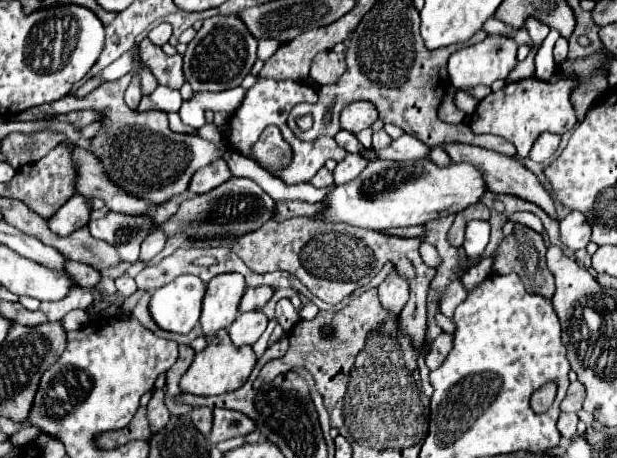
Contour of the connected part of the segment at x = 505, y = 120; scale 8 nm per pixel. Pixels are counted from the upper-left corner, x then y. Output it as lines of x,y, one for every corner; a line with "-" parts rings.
525,78
519,82
509,82
503,90
491,92
483,98
471,118
471,128
475,134
497,134
509,140
515,148
519,158
525,158
541,132
563,134
577,124
573,106
569,102
569,92
573,84
571,80
561,78
559,82
551,84
539,78

